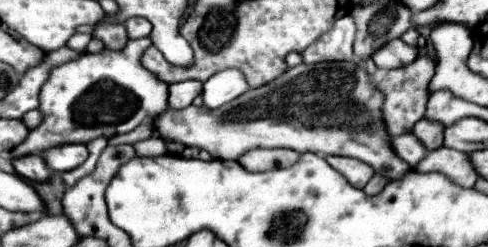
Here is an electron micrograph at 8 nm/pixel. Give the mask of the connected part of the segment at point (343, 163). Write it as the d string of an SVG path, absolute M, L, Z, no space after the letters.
M327 157L327 163L339 171L353 187L363 189L367 185L367 181L371 181L373 177L373 169L357 159L349 159L349 157Z

